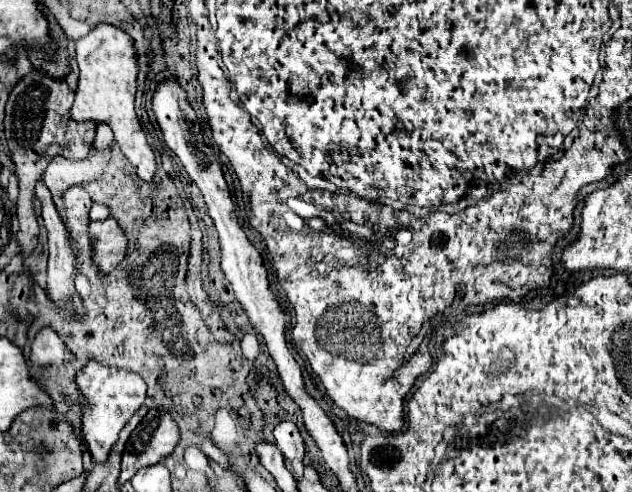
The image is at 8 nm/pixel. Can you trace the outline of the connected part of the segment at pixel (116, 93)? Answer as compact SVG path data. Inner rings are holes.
M109 24L95 26L85 38L75 44L77 64L79 64L79 88L75 94L75 102L71 108L71 118L75 120L93 120L105 122L113 134L115 142L135 166L139 178L145 182L153 182L155 176L155 154L143 136L141 124L135 114L135 92L137 92L137 48L133 38Z

